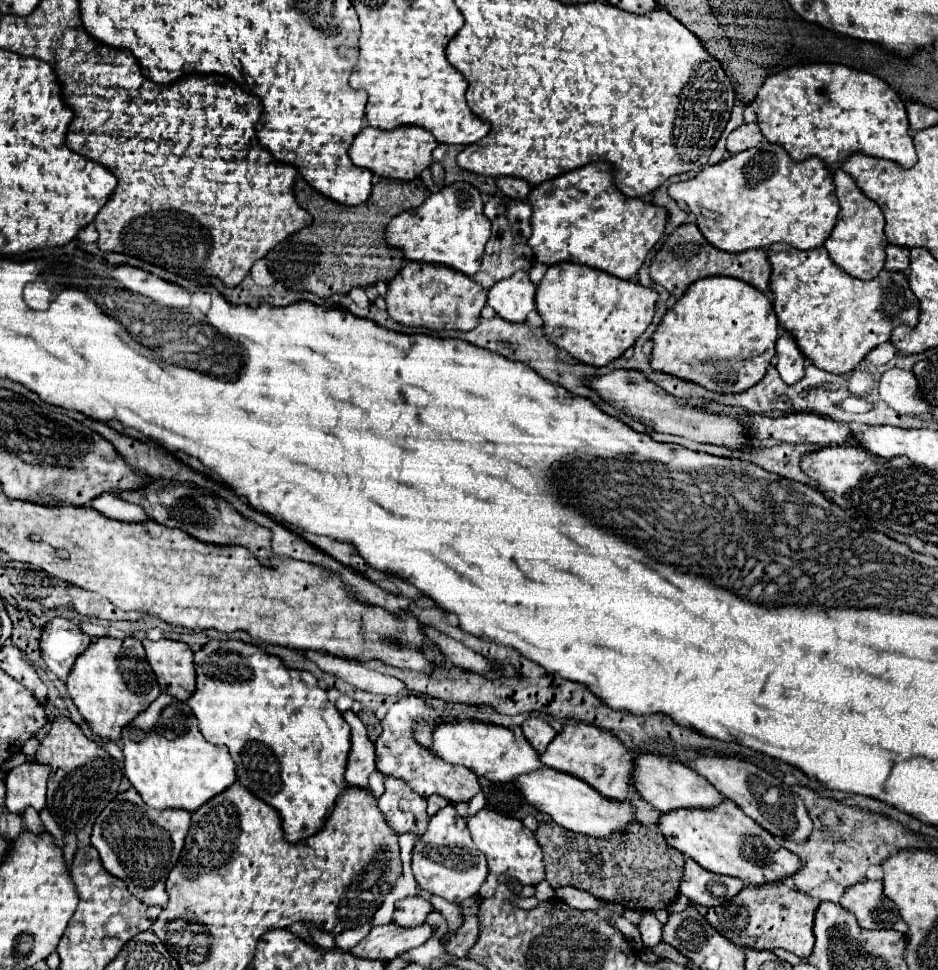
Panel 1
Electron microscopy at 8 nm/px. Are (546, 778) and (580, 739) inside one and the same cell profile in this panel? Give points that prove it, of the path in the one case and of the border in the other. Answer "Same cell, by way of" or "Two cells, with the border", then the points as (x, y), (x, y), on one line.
Two cells, with the border (547, 767), (556, 769), (556, 771), (563, 774), (579, 777), (581, 780), (589, 783), (594, 789), (597, 789), (597, 792), (605, 795)

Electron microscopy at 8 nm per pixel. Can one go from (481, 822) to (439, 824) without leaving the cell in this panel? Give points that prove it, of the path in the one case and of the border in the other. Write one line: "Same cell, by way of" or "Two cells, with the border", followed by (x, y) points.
Two cells, with the border (466, 818), (469, 832), (472, 834), (472, 839), (474, 840), (476, 847), (480, 849), (480, 851), (484, 853), (484, 855), (486, 856), (489, 871)

